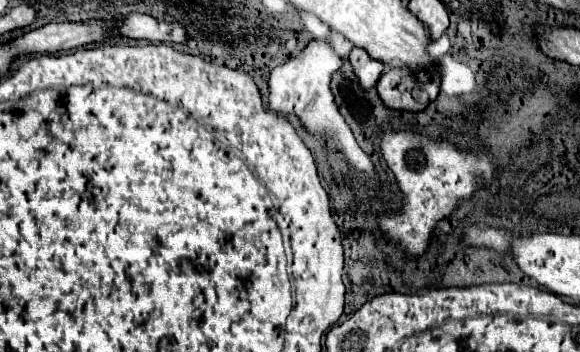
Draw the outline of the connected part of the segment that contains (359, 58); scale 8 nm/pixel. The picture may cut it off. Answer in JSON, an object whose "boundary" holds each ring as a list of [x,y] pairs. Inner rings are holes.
{"boundary":[[[354,47],[354,49],[350,51],[350,63],[352,63],[354,73],[356,73],[356,77],[360,79],[360,85],[362,85],[364,89],[374,87],[374,85],[378,83],[380,75],[382,75],[382,71],[386,69],[384,63],[372,59],[372,57],[370,57],[364,49],[360,49],[360,47]]]}

